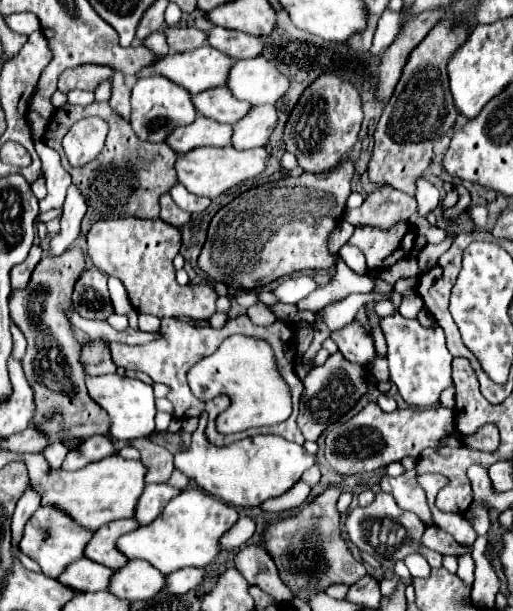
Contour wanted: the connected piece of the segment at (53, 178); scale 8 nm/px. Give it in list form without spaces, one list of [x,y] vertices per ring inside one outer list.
[[[35,142],[34,148],[42,162],[46,179],[47,196],[39,202],[41,212],[61,208],[65,192],[72,183],[71,175],[61,165],[59,154],[43,142]]]

